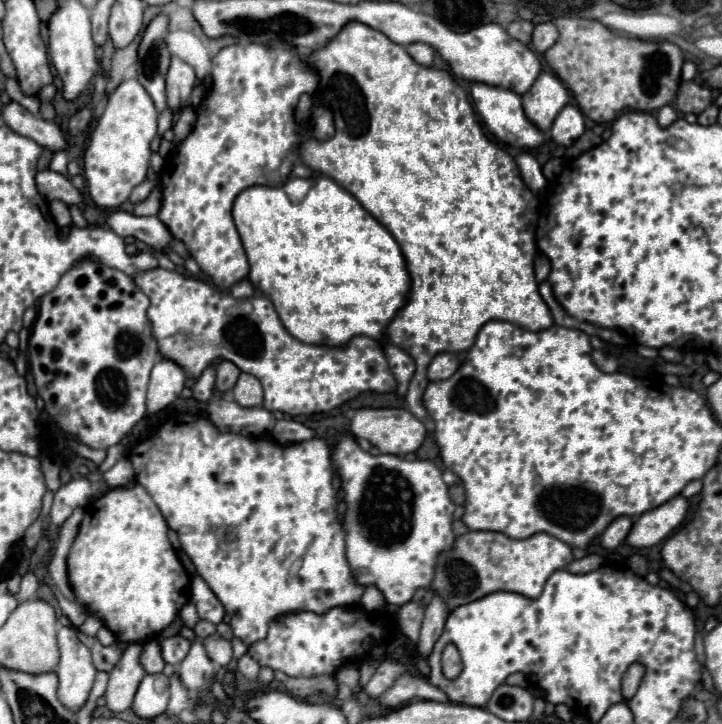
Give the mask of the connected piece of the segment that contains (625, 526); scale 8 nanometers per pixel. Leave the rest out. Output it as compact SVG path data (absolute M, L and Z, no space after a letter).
M628 516L616 518L616 520L602 532L600 544L602 544L604 548L616 548L618 544L624 542L626 534L630 532L630 528L632 528L632 518L628 518Z

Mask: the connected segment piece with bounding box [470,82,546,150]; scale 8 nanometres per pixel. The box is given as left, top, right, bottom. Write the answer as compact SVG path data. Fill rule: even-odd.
M472 82L470 84L470 96L472 96L472 102L474 102L474 108L476 108L478 116L482 118L482 124L498 140L512 142L512 138L516 138L516 148L526 148L526 150L538 148L538 146L542 146L546 142L544 132L540 132L540 128L536 128L526 118L526 114L522 110L522 98L516 92L496 88L496 86L482 86L478 82Z

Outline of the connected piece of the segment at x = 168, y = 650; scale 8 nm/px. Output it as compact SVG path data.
M170 636L170 638L158 638L160 650L162 650L162 658L168 664L180 664L184 660L184 656L188 654L190 648L190 640L186 640L184 636Z

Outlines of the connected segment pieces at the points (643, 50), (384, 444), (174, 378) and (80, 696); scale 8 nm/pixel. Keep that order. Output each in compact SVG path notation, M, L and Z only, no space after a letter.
M558 18L556 20L560 38L558 42L548 48L544 54L548 66L556 72L556 76L572 90L580 110L594 122L612 122L618 112L622 110L640 110L640 112L654 112L666 104L676 100L676 92L680 86L680 70L684 64L682 50L672 42L650 42L638 38L626 38L614 34L598 20L588 18Z
M360 408L352 418L350 432L358 438L366 438L382 454L396 454L396 456L416 452L426 436L424 424L404 408Z
M160 358L150 374L148 400L146 400L148 412L158 412L168 404L172 404L180 396L184 382L186 382L184 368L180 368L180 364L176 364L174 360Z
M62 626L58 630L60 664L58 664L58 698L68 708L80 708L94 684L96 666L92 662L90 650L78 640L74 628Z

